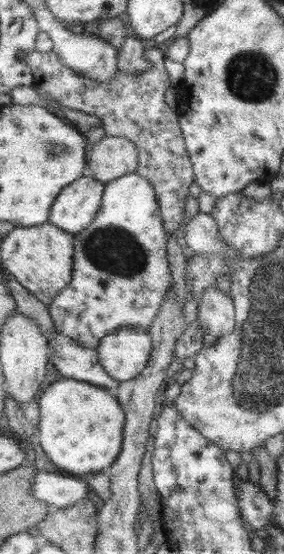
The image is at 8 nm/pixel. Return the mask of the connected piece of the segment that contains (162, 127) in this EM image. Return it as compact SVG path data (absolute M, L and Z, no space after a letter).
M149 44L145 54L145 59L151 63L148 70L131 76L119 69L115 78L108 81L79 75L74 69L63 64L62 58L54 50L41 52L35 49L26 56L25 61L34 70L37 86L57 103L71 110L97 116L105 130L105 136L124 136L134 141L140 162L138 173L147 177L154 185L169 235L181 228L189 188L196 182L194 163L186 147L177 108L169 108L165 100L167 90L173 87L165 70L166 56L155 44Z

